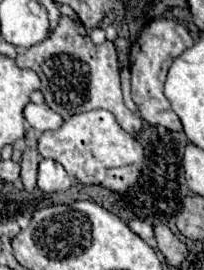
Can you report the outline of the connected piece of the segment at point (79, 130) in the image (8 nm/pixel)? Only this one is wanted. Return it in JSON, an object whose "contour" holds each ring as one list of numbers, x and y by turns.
{"contour":[[103,109,87,111,69,117,61,129,45,131,39,137,39,153,45,159,53,159,65,167,69,175,75,175,83,185,101,185,113,193,127,193,145,167,145,149,133,139,113,117]]}

